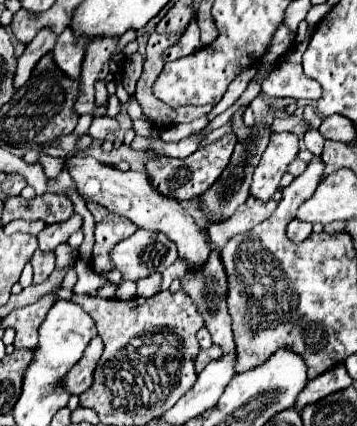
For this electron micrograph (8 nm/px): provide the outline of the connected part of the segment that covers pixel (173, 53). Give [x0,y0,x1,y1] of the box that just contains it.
[165,19,203,61]

